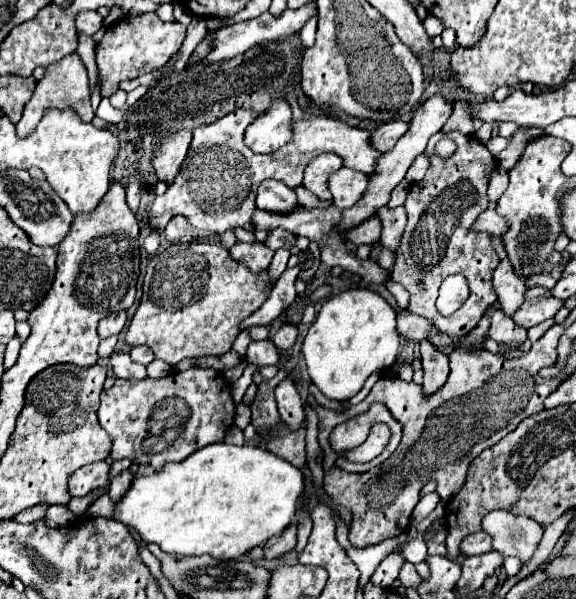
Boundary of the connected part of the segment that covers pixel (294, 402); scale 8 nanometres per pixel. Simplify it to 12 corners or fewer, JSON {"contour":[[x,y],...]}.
{"contour":[[286,376],[276,386],[280,418],[290,426],[304,420],[296,382]]}

